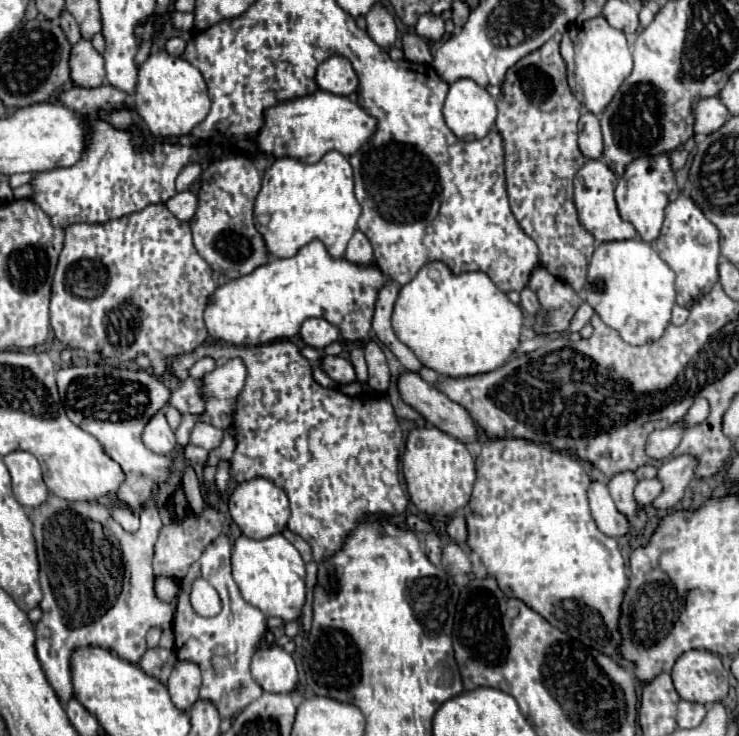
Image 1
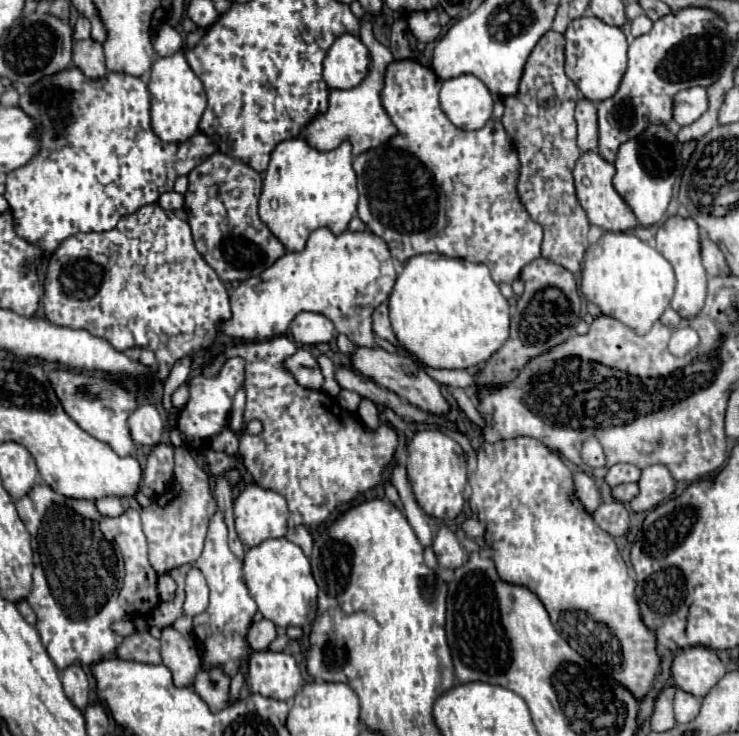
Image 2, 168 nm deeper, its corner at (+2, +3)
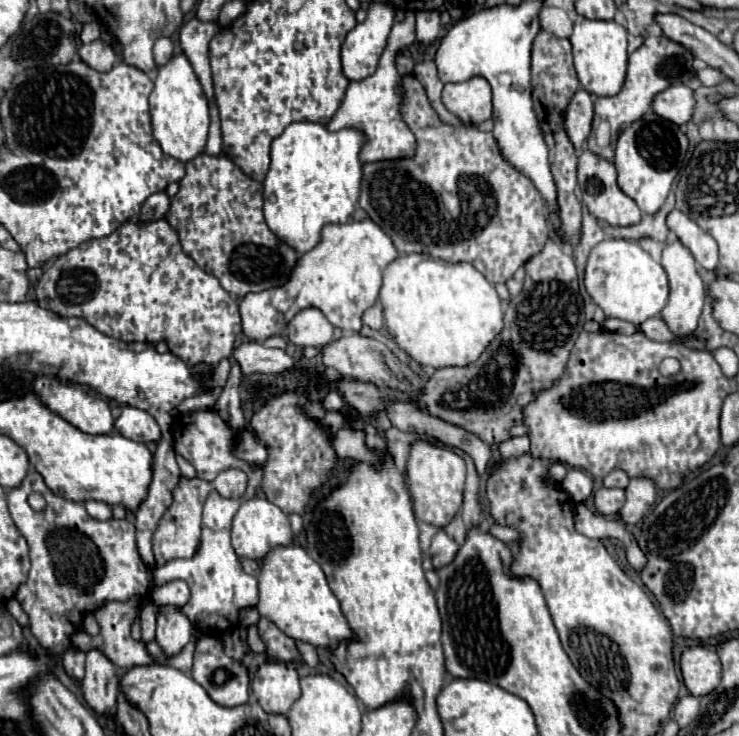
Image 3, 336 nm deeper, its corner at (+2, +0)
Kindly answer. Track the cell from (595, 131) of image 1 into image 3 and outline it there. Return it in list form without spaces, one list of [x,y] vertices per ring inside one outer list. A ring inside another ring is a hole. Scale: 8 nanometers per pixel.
[[[581,90],[573,96],[567,114],[565,114],[565,128],[569,130],[569,138],[577,150],[583,148],[591,134],[593,126],[593,98]]]

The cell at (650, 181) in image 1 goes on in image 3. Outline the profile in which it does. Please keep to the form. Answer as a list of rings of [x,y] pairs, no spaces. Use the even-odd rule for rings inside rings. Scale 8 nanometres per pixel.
[[[653,110],[621,132],[615,146],[615,168],[619,174],[617,184],[629,198],[635,200],[645,216],[657,214],[665,204],[685,152],[687,136],[679,130],[679,126],[669,124],[669,120],[661,120],[661,116],[657,116]]]

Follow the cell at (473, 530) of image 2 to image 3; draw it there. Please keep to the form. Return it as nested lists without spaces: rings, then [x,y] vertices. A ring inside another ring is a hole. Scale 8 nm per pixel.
[[[491,526],[489,528],[489,534],[495,536],[497,540],[501,542],[509,542],[509,544],[515,544],[519,540],[519,532],[515,528],[507,528],[507,526]]]

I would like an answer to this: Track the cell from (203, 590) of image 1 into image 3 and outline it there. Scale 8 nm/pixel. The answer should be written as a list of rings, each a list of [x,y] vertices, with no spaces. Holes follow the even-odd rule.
[[[29,472],[29,476],[23,480],[19,488],[9,490],[7,502],[9,502],[9,512],[15,526],[19,528],[19,532],[25,536],[29,544],[29,556],[31,556],[29,580],[17,590],[15,598],[19,600],[23,610],[29,614],[31,634],[37,638],[37,642],[43,648],[57,654],[67,650],[71,644],[71,636],[81,626],[85,614],[93,614],[105,602],[125,602],[133,596],[139,596],[139,576],[151,576],[151,570],[143,564],[137,552],[137,540],[129,540],[129,544],[113,544],[113,524],[101,524],[101,520],[95,520],[87,514],[83,504],[55,496],[45,486],[39,472]],[[31,492],[39,492],[45,496],[47,500],[45,512],[35,512],[27,504],[27,496]]]

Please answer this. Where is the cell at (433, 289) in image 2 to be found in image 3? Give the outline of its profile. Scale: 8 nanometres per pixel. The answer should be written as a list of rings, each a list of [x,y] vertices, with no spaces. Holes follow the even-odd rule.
[[[427,254],[399,256],[383,272],[379,300],[389,334],[421,366],[473,364],[503,330],[501,298],[495,286],[469,262],[447,264]]]

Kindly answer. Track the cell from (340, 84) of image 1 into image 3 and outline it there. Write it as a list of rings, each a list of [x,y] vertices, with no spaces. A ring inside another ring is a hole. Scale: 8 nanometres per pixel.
[[[373,2],[367,10],[367,20],[347,34],[341,46],[341,68],[347,80],[357,82],[375,72],[393,26],[393,14],[391,4]]]

